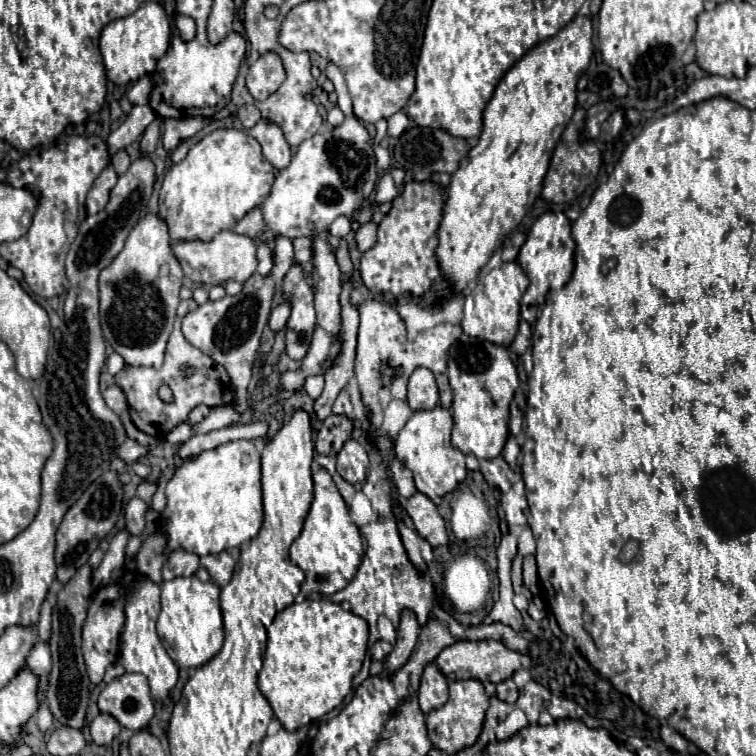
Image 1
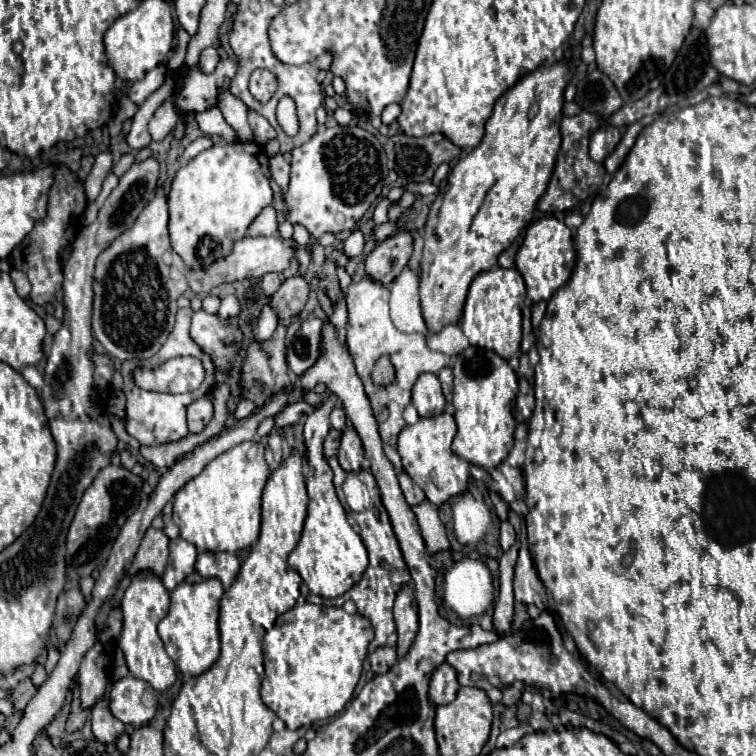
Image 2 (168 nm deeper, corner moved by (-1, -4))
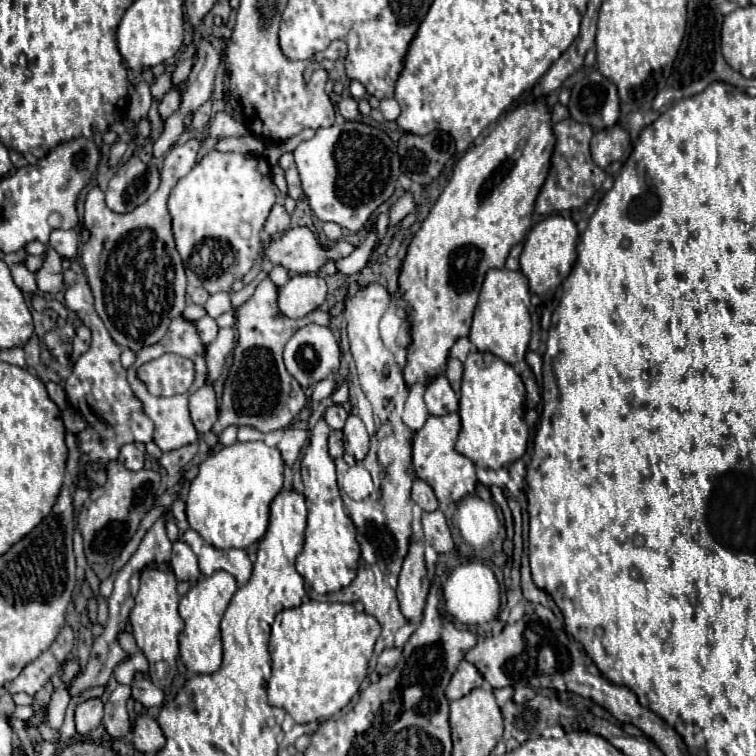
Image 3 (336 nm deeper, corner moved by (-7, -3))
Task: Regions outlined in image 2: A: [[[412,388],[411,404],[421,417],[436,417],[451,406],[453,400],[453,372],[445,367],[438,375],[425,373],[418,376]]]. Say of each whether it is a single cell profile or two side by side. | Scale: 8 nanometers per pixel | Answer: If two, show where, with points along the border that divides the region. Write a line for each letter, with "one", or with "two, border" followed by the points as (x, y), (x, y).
A: two, border (438, 375), (437, 380), (447, 405)

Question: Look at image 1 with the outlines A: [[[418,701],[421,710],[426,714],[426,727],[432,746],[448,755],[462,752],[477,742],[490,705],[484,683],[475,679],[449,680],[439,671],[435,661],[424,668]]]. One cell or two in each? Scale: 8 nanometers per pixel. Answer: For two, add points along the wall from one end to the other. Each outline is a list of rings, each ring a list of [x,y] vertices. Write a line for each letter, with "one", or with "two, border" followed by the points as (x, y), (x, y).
A: two, border (449, 680), (447, 685), (448, 697), (440, 706), (435, 707), (426, 715)

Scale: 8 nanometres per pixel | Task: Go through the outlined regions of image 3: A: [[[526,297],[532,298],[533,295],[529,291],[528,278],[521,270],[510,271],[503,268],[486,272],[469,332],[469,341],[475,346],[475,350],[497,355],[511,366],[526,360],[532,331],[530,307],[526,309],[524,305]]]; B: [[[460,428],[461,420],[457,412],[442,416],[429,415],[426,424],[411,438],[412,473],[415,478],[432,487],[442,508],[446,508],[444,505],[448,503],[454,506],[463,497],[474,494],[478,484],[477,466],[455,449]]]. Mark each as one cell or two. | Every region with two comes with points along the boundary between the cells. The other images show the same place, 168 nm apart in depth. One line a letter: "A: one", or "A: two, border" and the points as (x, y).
A: one
B: one

